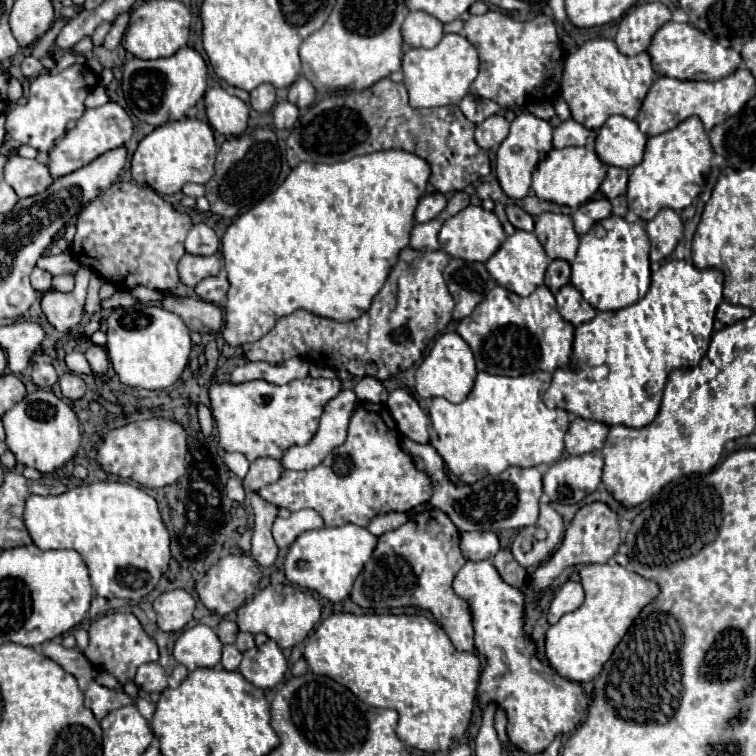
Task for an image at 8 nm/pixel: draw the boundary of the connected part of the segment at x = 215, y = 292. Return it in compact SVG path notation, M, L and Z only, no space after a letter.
M219 274L219 276L211 276L211 278L205 278L201 280L197 286L195 286L195 292L201 300L205 302L213 302L213 304L221 304L227 296L227 290L229 290L229 280L225 274Z

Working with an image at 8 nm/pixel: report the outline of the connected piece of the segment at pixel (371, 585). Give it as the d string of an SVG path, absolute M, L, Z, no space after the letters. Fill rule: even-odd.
M427 510L421 514L413 514L403 526L379 536L379 544L377 544L367 568L357 576L357 580L353 584L351 600L365 610L385 610L385 608L393 608L393 606L417 606L417 608L429 610L459 652L475 652L469 604L465 600L461 600L451 588L455 574L467 562L459 548L459 536L461 534L455 528L455 524L451 522L451 518L447 514L443 514L441 510Z

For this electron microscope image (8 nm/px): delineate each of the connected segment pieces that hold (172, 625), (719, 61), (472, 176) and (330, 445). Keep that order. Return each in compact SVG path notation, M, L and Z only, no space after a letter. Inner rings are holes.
M171 590L155 598L153 610L157 612L157 626L163 632L181 630L195 610L195 598L187 590Z
M679 22L663 24L663 28L655 32L647 52L651 56L657 74L679 80L719 80L723 76L729 76L742 61L741 55L734 49L717 44L691 24L679 24Z
M383 78L363 92L349 92L317 102L299 118L287 138L287 162L289 166L297 166L299 162L333 164L359 154L403 148L427 160L433 168L429 182L441 194L449 194L467 188L491 172L487 150L475 144L473 134L475 124L463 116L459 106L411 108L405 84Z
M349 388L339 392L339 396L335 396L333 400L329 400L321 414L319 430L313 436L313 440L305 446L289 448L287 456L283 456L283 466L287 470L315 468L333 448L345 442L347 426L357 406L359 406L359 400L355 392Z

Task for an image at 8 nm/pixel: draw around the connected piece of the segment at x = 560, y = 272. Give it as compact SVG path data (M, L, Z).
M553 260L547 268L545 284L555 294L561 286L565 286L569 282L569 276L571 276L571 266L565 260Z

